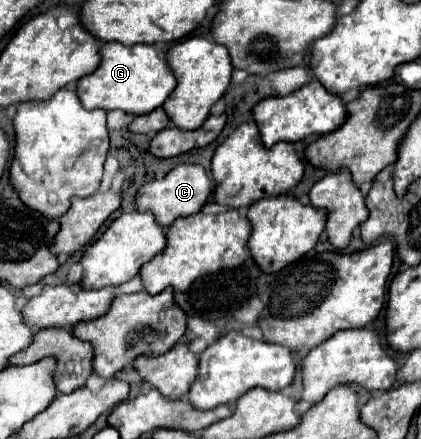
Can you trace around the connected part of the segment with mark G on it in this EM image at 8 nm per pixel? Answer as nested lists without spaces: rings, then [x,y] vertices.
[[[102,43],[100,57],[98,69],[76,83],[76,93],[86,109],[120,109],[124,113],[142,115],[160,107],[176,87],[166,59],[162,59],[152,45],[124,47],[120,43]]]

